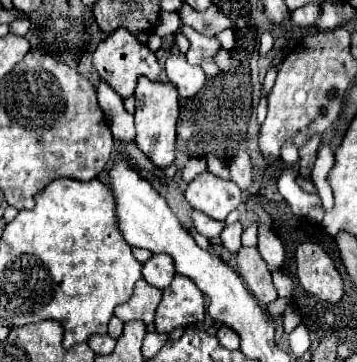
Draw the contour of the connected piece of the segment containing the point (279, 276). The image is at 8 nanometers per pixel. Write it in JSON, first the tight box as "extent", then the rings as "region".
{"extent":[272,270,294,298],"region":[[[276,270],[276,272],[272,272],[272,282],[274,282],[280,298],[292,298],[294,284],[290,282],[290,276],[286,276],[282,270]]]}

